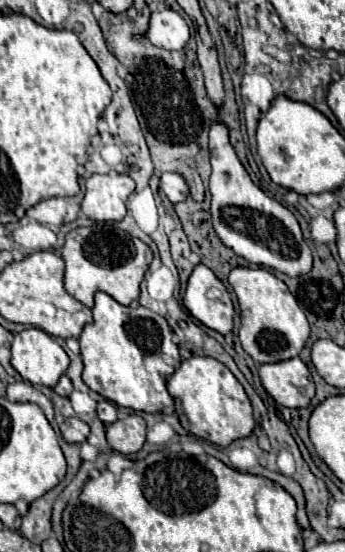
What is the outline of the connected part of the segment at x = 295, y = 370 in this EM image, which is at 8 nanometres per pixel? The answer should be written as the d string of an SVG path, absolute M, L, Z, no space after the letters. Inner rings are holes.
M299 359L263 363L259 377L267 393L285 407L307 407L315 395L315 385L309 367Z

